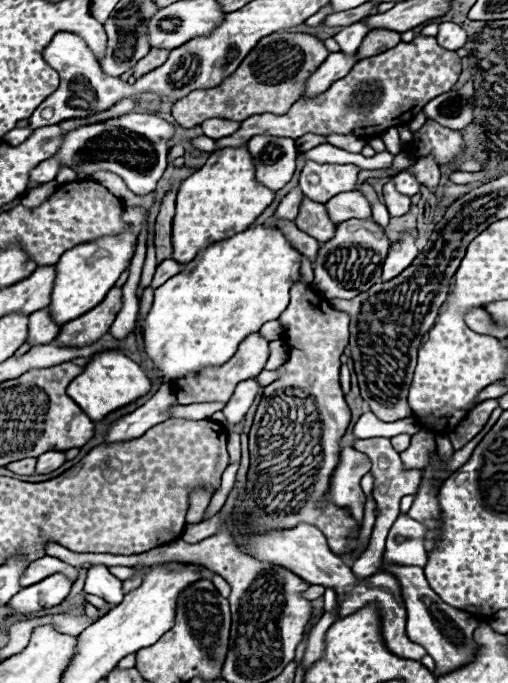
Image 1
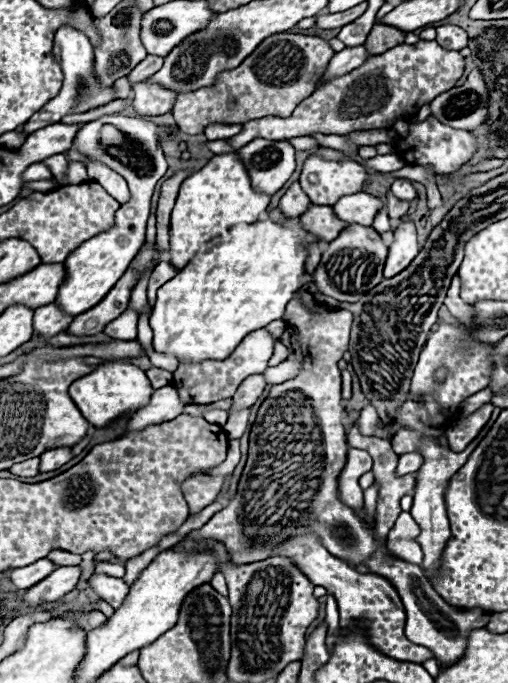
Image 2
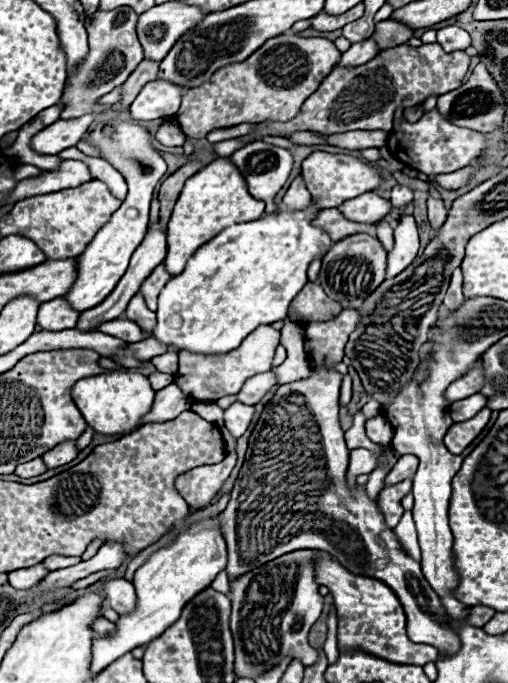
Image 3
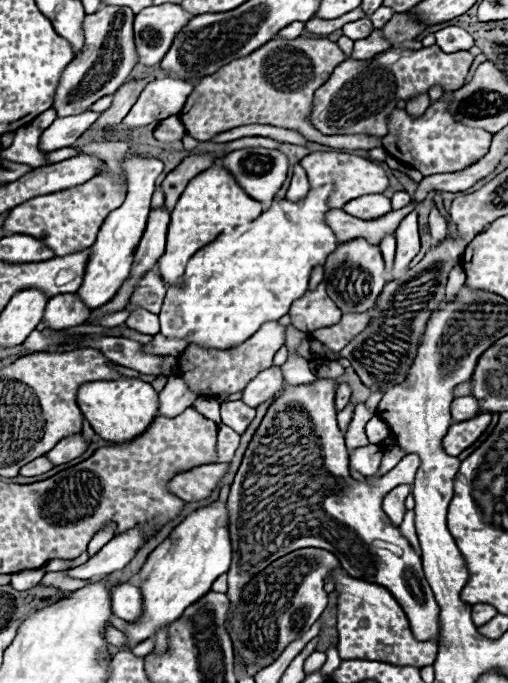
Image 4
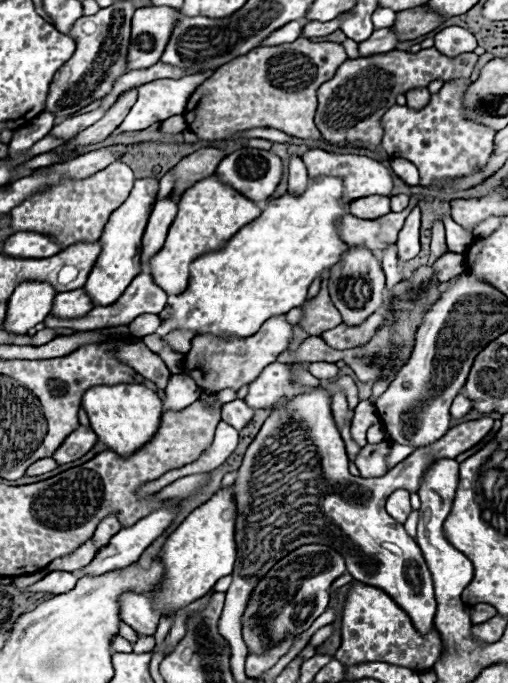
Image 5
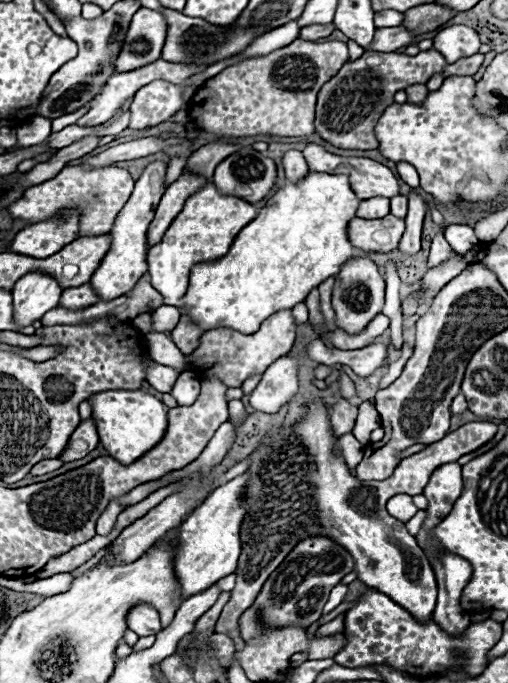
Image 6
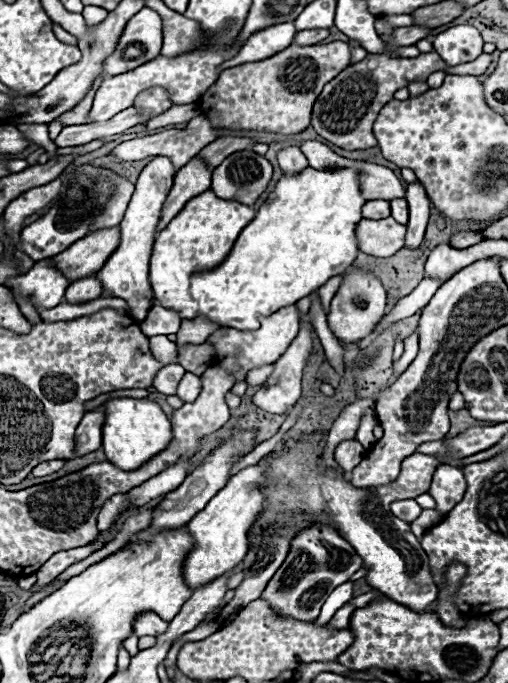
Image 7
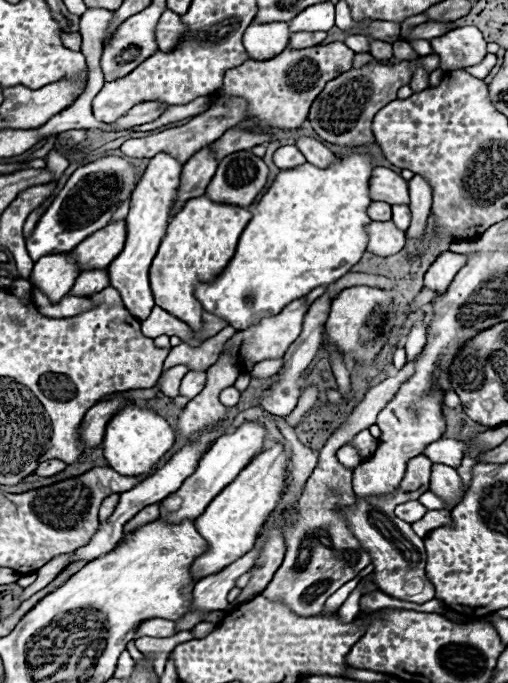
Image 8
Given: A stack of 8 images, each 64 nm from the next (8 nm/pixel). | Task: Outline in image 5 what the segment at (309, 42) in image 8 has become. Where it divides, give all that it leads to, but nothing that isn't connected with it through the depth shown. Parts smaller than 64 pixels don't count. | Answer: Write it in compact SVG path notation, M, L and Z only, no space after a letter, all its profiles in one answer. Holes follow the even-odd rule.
M336 18L336 20L330 20L330 22L308 22L306 26L304 26L304 30L302 30L302 36L304 38L314 38L314 36L328 36L328 34L332 34L334 30L338 30L340 28L340 18Z

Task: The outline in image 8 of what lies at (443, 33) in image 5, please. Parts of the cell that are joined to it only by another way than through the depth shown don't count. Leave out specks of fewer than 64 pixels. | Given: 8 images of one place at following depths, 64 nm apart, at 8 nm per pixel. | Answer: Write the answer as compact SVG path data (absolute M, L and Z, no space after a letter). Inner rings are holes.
M476 26L454 28L430 40L434 54L440 56L442 70L460 70L478 64L486 56L486 40Z

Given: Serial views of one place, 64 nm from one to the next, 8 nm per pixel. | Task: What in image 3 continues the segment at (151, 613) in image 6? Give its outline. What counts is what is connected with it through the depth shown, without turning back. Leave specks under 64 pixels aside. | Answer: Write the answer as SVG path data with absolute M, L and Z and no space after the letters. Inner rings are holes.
M116 578L116 580L102 580L102 590L106 596L106 602L118 612L130 612L136 606L136 594L134 594L134 586L132 582L124 580L124 578Z

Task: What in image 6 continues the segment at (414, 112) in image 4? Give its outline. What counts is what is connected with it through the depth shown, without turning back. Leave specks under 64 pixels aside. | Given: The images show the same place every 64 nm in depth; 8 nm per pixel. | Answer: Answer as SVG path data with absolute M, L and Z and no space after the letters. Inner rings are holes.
M415 84L406 88L407 101L410 104L422 104L428 96L428 88L424 84Z

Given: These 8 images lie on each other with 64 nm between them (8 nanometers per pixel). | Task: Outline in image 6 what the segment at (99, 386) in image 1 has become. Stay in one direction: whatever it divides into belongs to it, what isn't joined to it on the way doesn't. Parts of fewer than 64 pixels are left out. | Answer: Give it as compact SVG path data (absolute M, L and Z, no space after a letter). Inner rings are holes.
M142 388L96 392L88 398L88 402L92 406L92 418L96 422L100 444L110 456L120 460L120 464L132 464L144 456L146 450L154 448L162 440L164 428L168 426L164 404Z

